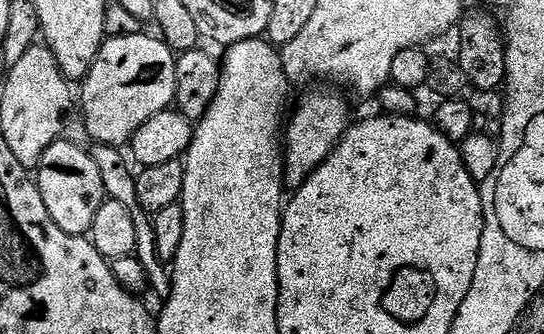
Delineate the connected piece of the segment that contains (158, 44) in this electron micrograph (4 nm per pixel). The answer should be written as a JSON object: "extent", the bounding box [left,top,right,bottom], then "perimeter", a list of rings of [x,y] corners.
{"extent":[78,33,177,146],"perimeter":[[[146,33],[107,38],[82,82],[78,109],[80,105],[84,125],[95,144],[127,146],[142,123],[173,108],[177,54],[159,36],[147,37]]]}

